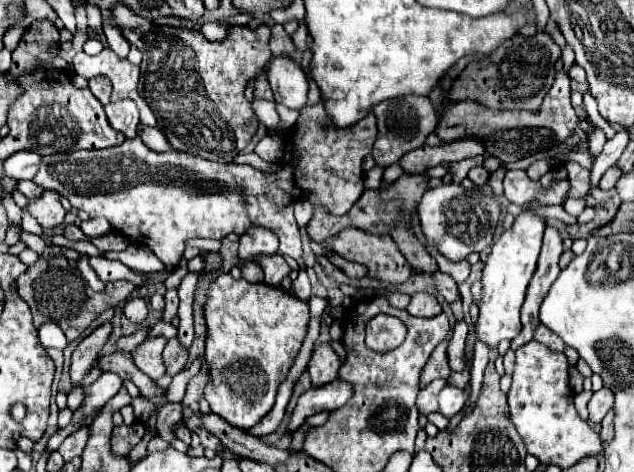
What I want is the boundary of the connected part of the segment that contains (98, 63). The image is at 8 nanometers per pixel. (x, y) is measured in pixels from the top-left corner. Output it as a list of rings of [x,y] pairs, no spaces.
[[[103,49],[99,55],[89,57],[87,53],[77,53],[73,59],[73,67],[77,75],[93,77],[93,75],[105,75],[113,83],[113,93],[111,101],[117,99],[133,99],[139,107],[141,113],[141,123],[155,127],[155,115],[145,103],[145,99],[137,91],[137,81],[139,81],[139,67],[131,65],[127,59],[119,59],[111,49]]]

